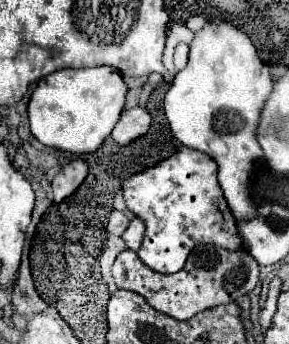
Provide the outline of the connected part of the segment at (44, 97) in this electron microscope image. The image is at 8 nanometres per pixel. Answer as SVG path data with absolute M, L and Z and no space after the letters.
M110 66L78 70L68 68L48 74L36 84L34 92L30 94L30 132L38 142L56 150L66 150L72 154L94 152L118 122L124 110L126 92L128 88L120 72Z

